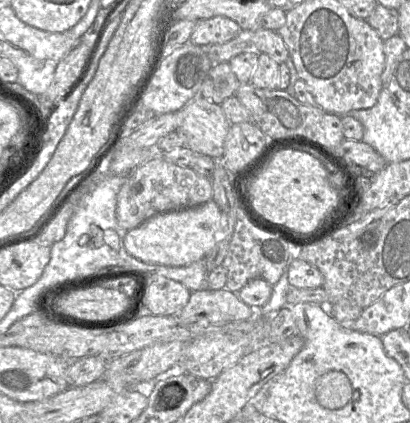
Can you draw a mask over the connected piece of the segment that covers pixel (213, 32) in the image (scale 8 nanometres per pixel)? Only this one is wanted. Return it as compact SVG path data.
M215 16L197 21L189 42L198 46L223 44L234 39L241 30L234 20Z

